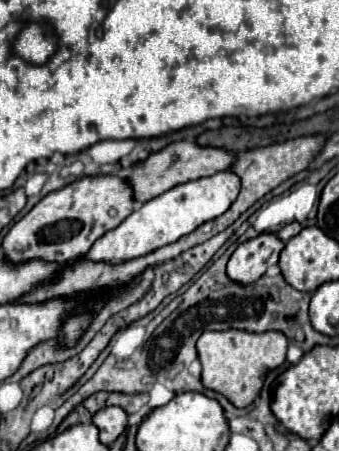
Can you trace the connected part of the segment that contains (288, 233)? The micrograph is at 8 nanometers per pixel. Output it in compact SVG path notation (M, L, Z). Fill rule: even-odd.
M291 222L291 224L287 224L287 226L283 226L279 232L277 232L277 238L281 238L283 242L287 242L289 238L293 238L293 236L297 236L301 232L301 224L299 222Z

